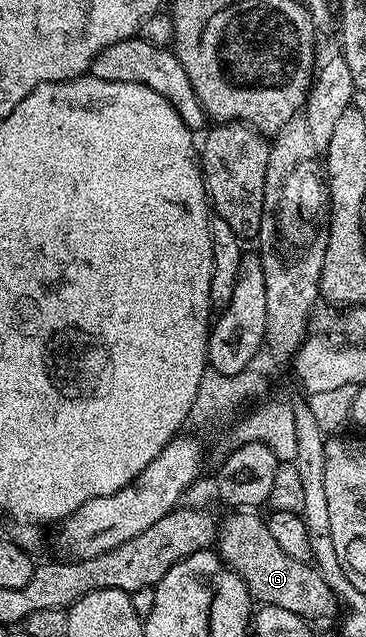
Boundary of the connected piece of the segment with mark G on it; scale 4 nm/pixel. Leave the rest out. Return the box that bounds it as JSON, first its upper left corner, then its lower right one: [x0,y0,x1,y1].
[216,510,339,620]

